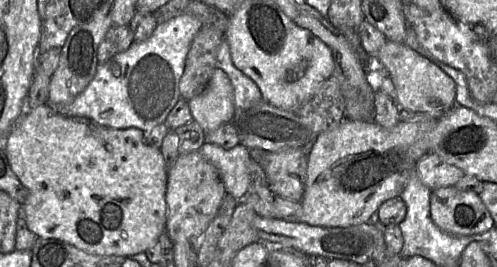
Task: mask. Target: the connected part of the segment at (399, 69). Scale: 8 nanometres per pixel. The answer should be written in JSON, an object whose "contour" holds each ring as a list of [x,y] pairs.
{"contour":[[[386,41],[374,58],[376,67],[387,71],[395,86],[394,100],[400,109],[425,112],[440,117],[456,105],[456,83],[433,60],[430,60],[405,43]]]}

